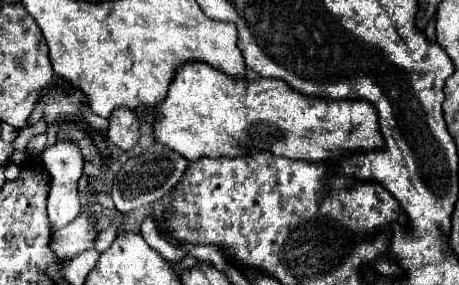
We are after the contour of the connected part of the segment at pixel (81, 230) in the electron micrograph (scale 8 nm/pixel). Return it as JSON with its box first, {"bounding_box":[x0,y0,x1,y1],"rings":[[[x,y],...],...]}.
{"bounding_box":[50,214,96,262],"rings":[[[84,214],[84,216],[78,216],[64,230],[54,232],[50,240],[50,248],[60,262],[66,262],[82,254],[84,250],[94,248],[94,240],[96,240],[94,220]]]}

